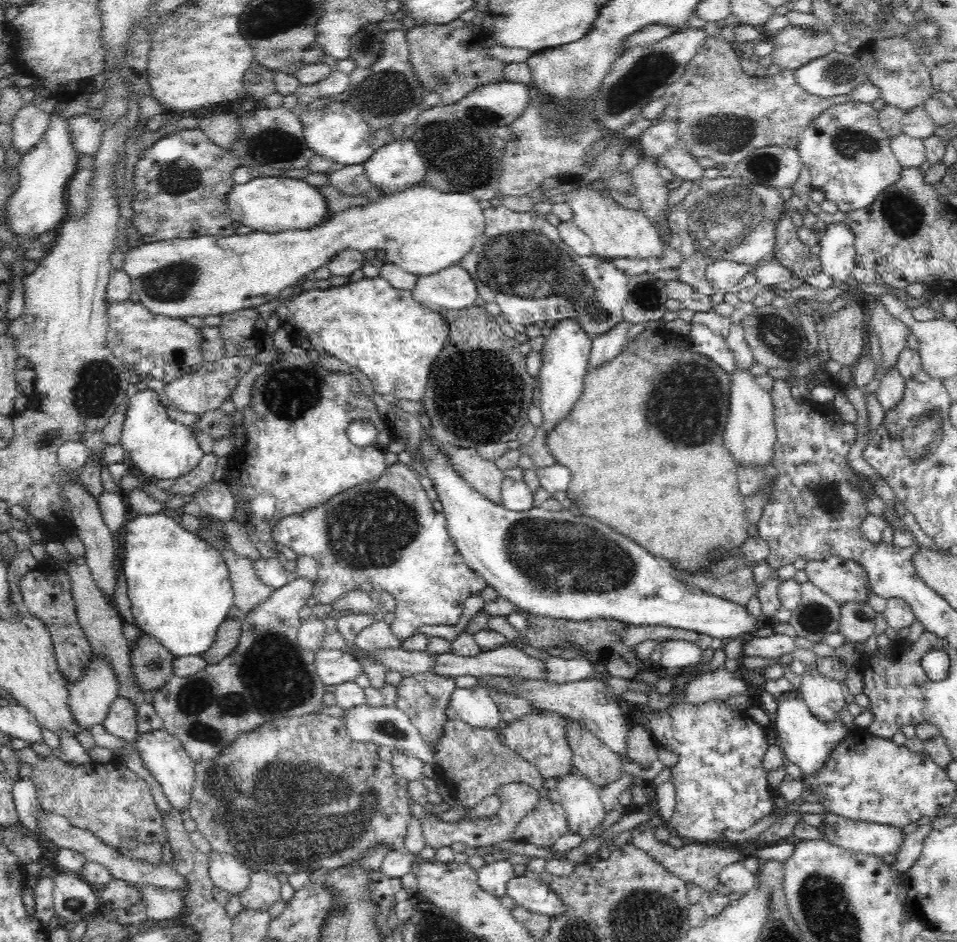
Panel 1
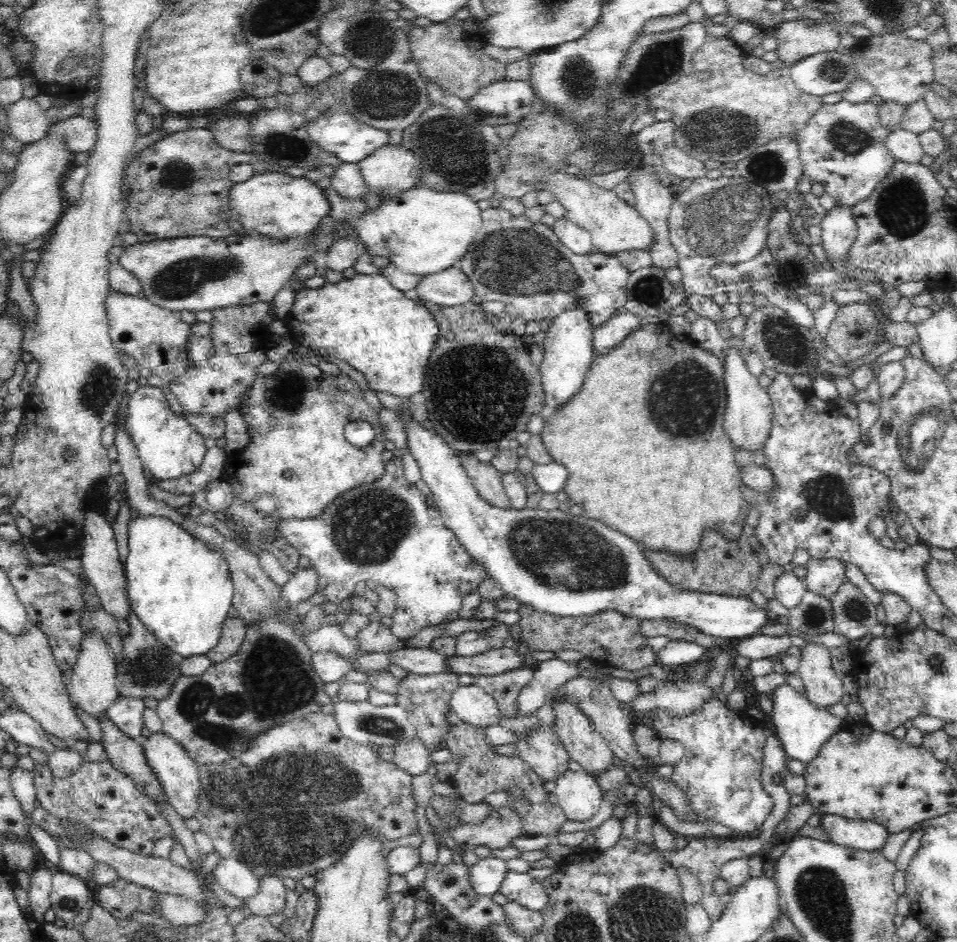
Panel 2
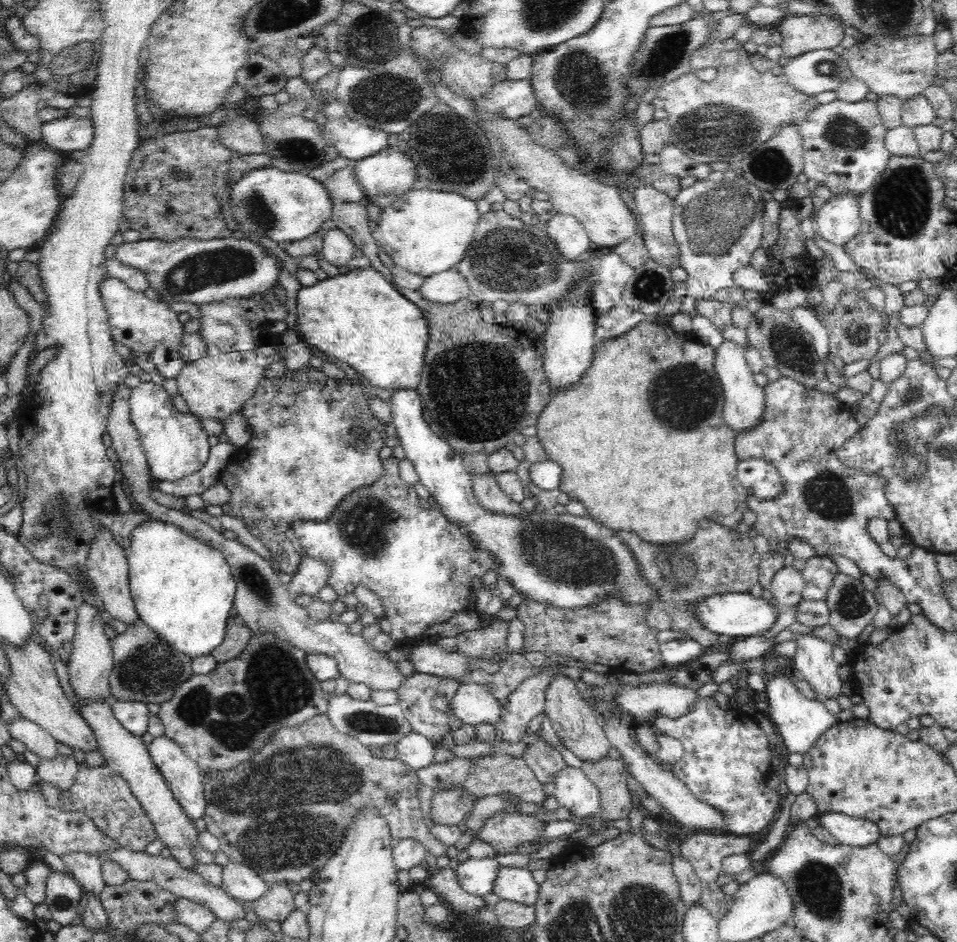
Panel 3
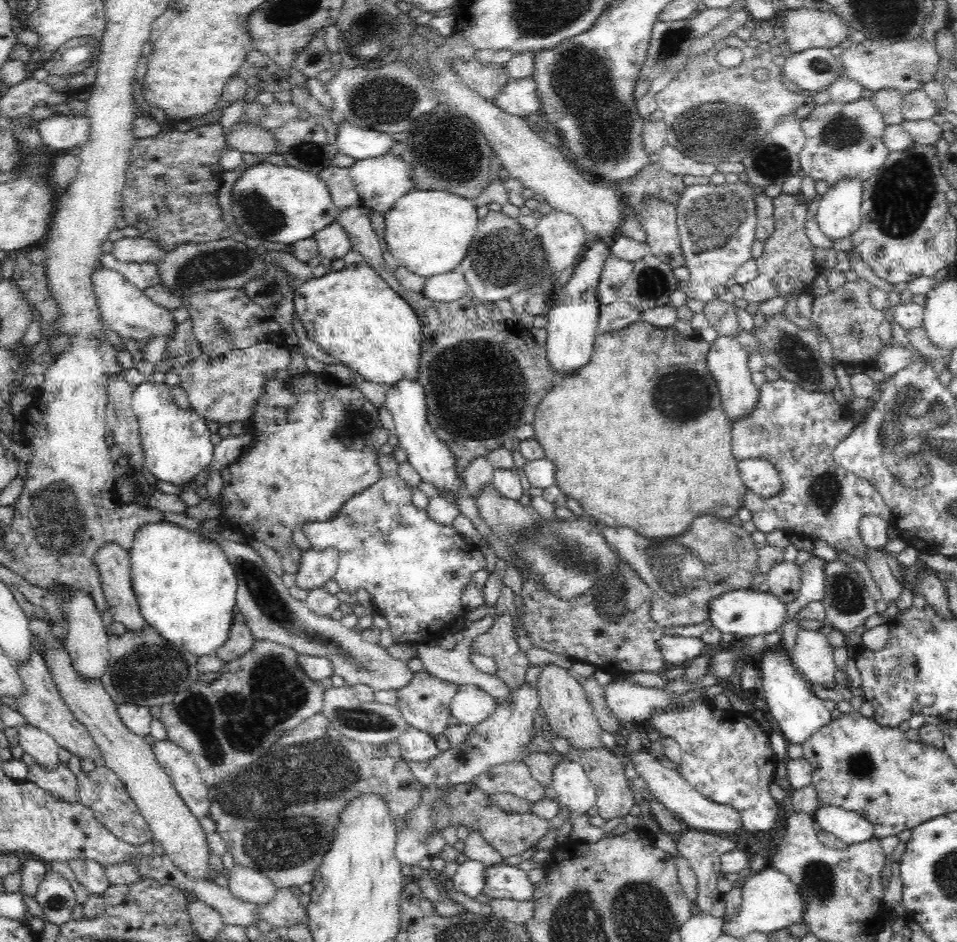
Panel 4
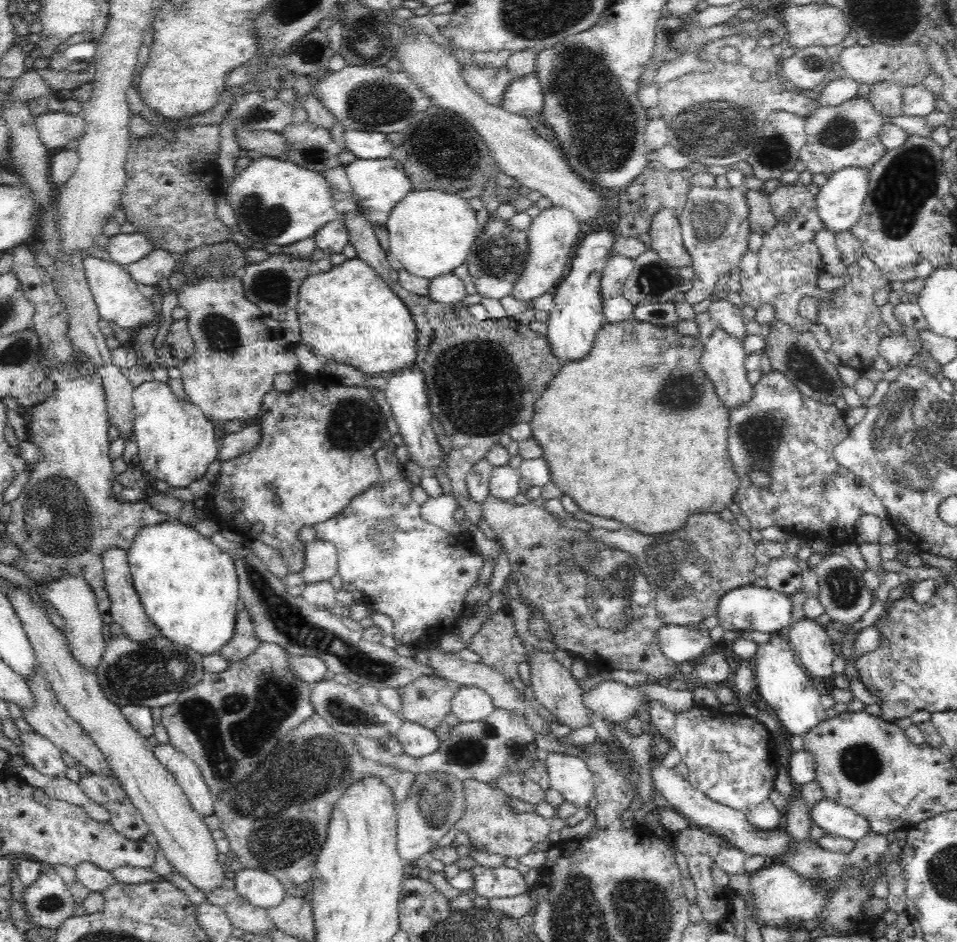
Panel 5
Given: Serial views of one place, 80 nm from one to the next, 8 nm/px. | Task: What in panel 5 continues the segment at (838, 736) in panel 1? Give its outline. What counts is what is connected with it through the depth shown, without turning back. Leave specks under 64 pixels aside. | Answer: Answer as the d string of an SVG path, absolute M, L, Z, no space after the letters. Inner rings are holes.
M784 631L771 635L770 642L758 644L753 660L756 680L760 688L758 692L762 694L762 701L766 700L768 706L774 710L775 718L783 725L787 736L806 734L827 719L826 710L821 704L823 686L798 664Z

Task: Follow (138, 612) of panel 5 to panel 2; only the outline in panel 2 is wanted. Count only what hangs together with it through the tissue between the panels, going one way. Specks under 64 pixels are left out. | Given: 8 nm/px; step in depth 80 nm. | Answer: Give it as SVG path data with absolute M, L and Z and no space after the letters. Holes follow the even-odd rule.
M90 511L84 514L84 528L82 528L82 565L85 576L96 588L96 594L100 597L100 603L104 611L112 614L116 619L127 621L133 609L128 600L127 576L125 575L125 564L120 562L118 549L116 549L116 538L114 529L104 515L98 511Z

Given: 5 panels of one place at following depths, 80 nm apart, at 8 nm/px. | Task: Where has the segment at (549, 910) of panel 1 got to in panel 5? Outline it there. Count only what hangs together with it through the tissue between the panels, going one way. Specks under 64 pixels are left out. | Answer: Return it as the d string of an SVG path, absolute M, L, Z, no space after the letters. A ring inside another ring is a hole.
M476 865L471 868L471 873L474 879L473 892L488 899L526 895L531 887L526 885L523 874L515 869L515 865L511 868L506 865L497 868Z

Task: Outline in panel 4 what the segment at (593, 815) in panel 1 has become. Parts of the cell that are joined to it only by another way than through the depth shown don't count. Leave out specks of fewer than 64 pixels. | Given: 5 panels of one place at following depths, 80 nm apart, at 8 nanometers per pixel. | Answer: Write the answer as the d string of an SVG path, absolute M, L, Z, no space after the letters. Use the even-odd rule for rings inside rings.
M564 758L552 775L557 800L574 813L586 815L597 802L597 792L582 764Z

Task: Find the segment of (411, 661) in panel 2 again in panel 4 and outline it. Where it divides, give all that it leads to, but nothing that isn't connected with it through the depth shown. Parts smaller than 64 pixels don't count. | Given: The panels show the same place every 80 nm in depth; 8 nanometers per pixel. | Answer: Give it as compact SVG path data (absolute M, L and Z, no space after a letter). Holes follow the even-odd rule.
M490 608L488 614L482 620L469 623L469 627L461 633L458 644L452 650L444 650L438 644L420 644L417 645L417 656L422 660L425 671L436 676L436 678L451 681L454 684L470 685L479 687L488 693L492 699L496 699L497 706L505 706L508 704L510 693L513 692L510 688L506 688L504 682L501 682L495 674L488 674L485 670L480 670L470 661L471 645L476 636L481 633L488 632L492 624L496 621L496 608Z

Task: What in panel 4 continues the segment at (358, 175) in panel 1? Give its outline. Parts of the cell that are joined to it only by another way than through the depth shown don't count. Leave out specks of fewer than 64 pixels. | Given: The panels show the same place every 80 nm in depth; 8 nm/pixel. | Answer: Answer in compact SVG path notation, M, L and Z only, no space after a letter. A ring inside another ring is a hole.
M330 165L318 175L327 184L337 210L349 208L350 205L361 205L360 195L355 189L348 167Z

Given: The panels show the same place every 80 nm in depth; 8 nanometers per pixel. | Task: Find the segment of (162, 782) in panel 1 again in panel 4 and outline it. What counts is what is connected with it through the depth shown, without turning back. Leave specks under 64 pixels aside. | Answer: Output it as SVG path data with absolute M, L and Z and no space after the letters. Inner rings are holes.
M168 739L156 740L152 745L152 752L164 772L172 779L172 786L176 789L177 794L180 795L180 798L184 799L184 804L188 807L188 810L192 811L192 815L196 816L196 818L208 816L210 804L208 787L195 760L183 748Z

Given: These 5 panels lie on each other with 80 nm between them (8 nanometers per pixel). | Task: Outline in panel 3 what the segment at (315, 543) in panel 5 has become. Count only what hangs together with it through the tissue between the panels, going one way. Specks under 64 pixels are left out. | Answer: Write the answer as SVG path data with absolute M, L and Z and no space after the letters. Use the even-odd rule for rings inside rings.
M302 556L300 567L292 575L292 581L287 586L289 596L292 596L293 600L300 595L315 596L324 586L328 585L329 575L328 564Z

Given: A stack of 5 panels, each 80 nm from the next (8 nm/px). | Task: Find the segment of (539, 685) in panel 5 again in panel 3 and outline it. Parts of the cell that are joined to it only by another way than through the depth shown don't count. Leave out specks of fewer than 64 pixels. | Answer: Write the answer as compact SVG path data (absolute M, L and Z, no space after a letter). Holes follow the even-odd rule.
M556 673L547 687L544 713L550 718L556 735L562 738L564 745L582 762L598 763L603 756L608 755L611 744L604 729L598 725L595 712L580 695L576 681L562 673Z

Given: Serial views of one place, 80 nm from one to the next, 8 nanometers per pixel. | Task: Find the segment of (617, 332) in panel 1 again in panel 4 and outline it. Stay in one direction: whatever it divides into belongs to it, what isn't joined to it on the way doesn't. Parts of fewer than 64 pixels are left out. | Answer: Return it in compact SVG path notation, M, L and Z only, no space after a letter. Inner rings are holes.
M618 298L614 303L607 304L606 307L600 309L597 333L626 328L640 318L641 312L634 305L628 304L622 298Z

